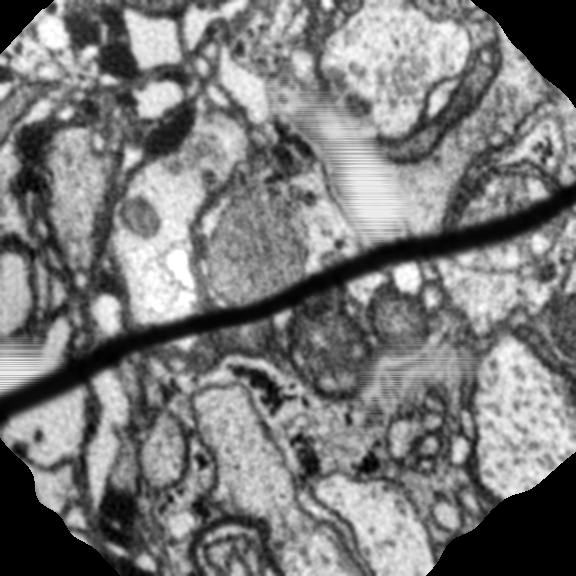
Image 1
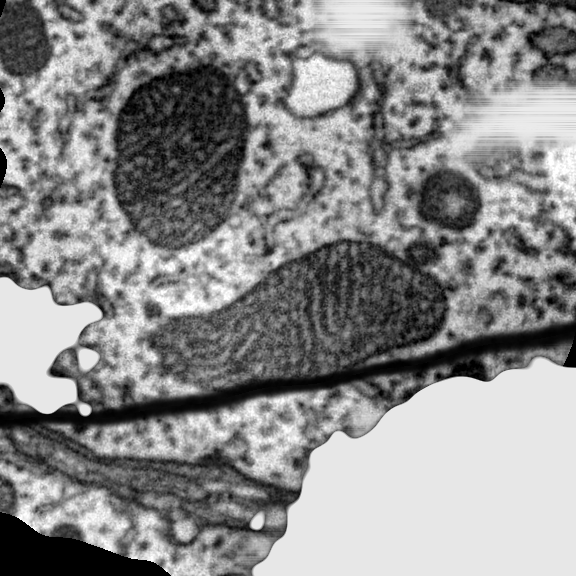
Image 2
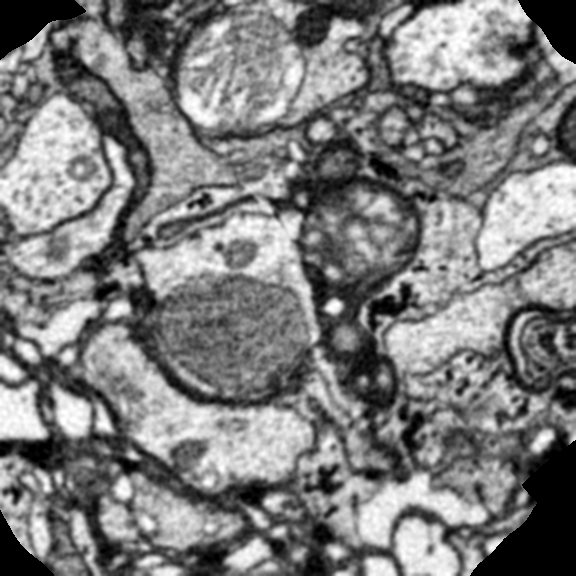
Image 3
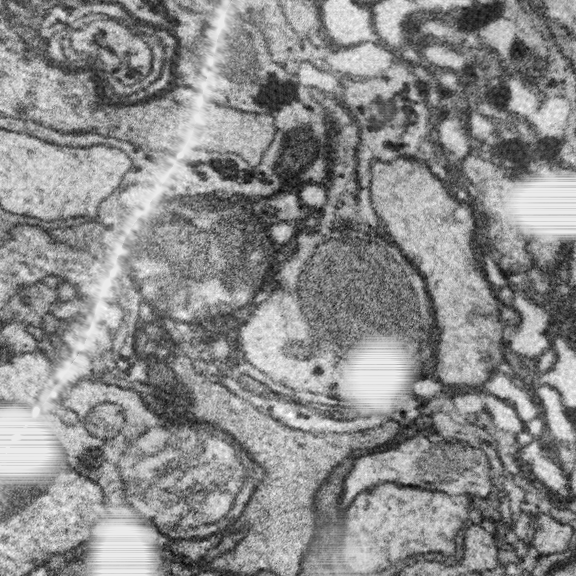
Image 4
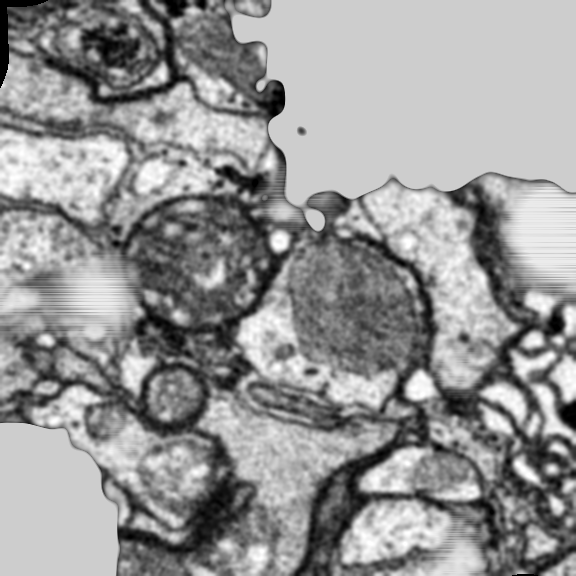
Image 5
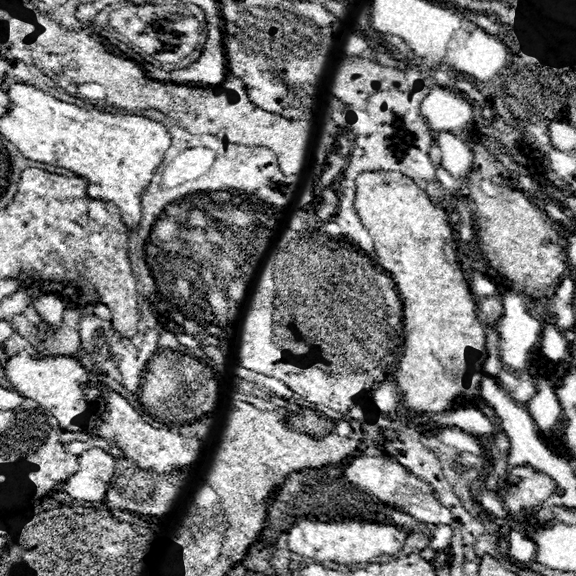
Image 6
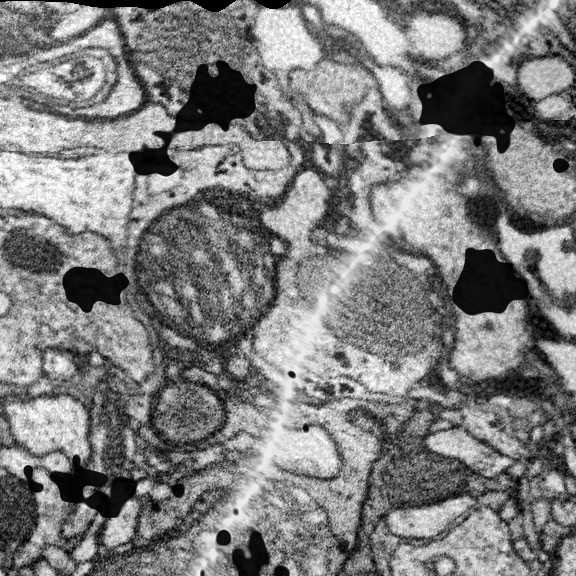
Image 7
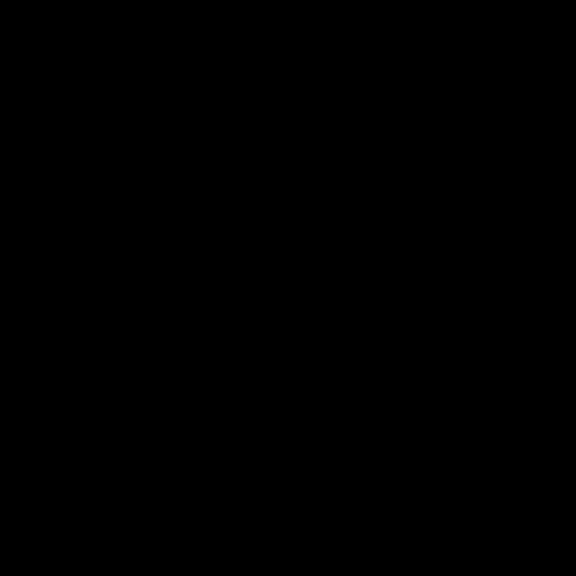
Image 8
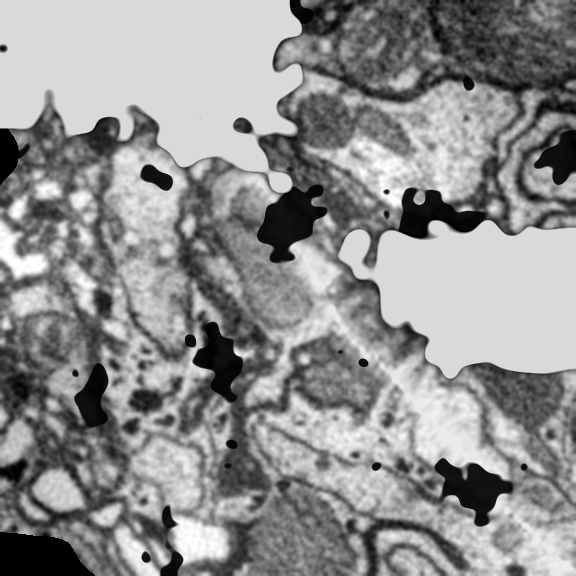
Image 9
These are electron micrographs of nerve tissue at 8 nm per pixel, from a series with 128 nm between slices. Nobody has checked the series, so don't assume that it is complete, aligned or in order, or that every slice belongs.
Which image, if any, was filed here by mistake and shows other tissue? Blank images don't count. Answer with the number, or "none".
2

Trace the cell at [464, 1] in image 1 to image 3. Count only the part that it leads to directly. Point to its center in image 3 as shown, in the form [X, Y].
[19, 84]

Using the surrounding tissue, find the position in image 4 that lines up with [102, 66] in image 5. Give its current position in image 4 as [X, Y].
[103, 72]

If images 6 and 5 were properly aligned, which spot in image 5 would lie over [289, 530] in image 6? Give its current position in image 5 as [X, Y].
[344, 533]

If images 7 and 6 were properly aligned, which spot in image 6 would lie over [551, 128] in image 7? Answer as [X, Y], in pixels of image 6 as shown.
[541, 185]

